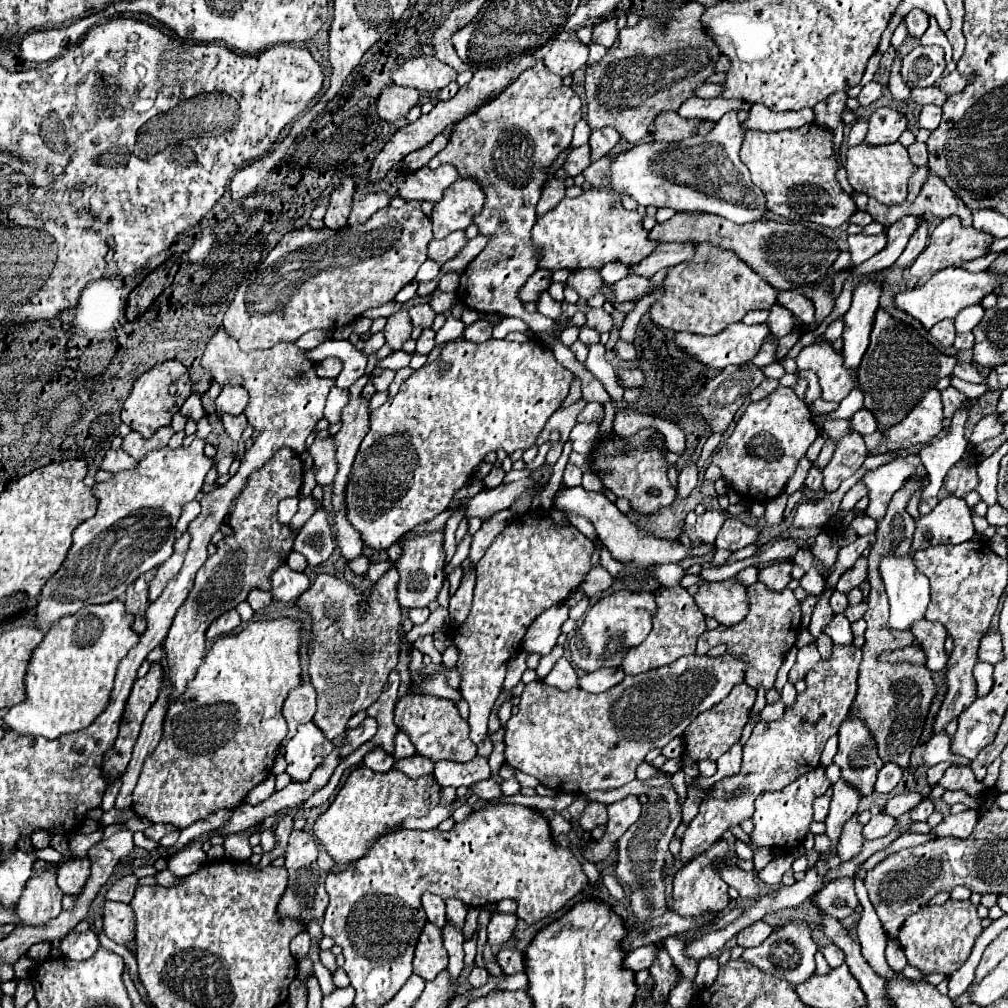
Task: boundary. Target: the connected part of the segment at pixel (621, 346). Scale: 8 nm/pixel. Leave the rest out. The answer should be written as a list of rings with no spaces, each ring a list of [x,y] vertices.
[[[619,339],[619,341],[617,341],[617,345],[615,345],[615,351],[617,351],[617,355],[619,355],[621,359],[625,359],[625,361],[631,361],[631,359],[635,359],[635,347],[633,347],[631,343],[623,341],[623,339]]]

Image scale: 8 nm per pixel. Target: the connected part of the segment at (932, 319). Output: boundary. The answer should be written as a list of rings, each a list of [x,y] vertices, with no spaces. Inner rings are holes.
[[[947,267],[939,273],[935,273],[929,281],[913,287],[913,289],[907,289],[903,293],[897,293],[893,297],[893,305],[911,315],[913,319],[917,319],[925,329],[931,329],[937,321],[943,321],[943,319],[955,319],[955,315],[967,307],[967,305],[977,305],[987,293],[991,293],[997,285],[999,285],[999,279],[1005,279],[1007,275],[997,275],[997,273],[991,273],[991,271],[981,271],[981,273],[969,273],[965,269],[959,269],[959,267]]]

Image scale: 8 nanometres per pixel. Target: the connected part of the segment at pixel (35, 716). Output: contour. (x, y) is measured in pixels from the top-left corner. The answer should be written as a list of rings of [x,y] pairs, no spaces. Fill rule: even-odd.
[[[115,599],[105,605],[91,605],[87,609],[81,609],[79,613],[67,615],[59,623],[55,623],[45,633],[39,647],[31,653],[27,673],[25,673],[25,695],[27,697],[23,703],[7,711],[7,715],[3,717],[5,723],[21,735],[41,735],[47,739],[57,739],[59,735],[75,733],[79,729],[89,727],[109,703],[109,695],[113,689],[113,679],[115,679],[119,661],[139,641],[137,633],[131,629],[131,621],[133,621],[133,615],[127,613],[125,605]]]

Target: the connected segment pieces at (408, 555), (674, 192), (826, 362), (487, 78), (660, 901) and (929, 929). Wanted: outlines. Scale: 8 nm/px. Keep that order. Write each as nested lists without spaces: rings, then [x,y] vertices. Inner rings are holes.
[[[433,531],[427,535],[415,535],[411,539],[401,541],[401,555],[395,561],[395,567],[399,571],[399,585],[397,585],[397,597],[399,605],[403,609],[415,609],[415,607],[427,607],[431,601],[437,599],[437,593],[443,585],[443,531]]]
[[[725,113],[719,121],[717,127],[709,135],[695,135],[689,139],[683,139],[681,143],[675,145],[663,145],[663,143],[641,143],[635,145],[633,149],[621,153],[617,161],[611,161],[611,157],[603,157],[599,161],[593,161],[583,175],[595,189],[607,189],[615,195],[627,193],[631,195],[639,205],[643,207],[671,207],[675,211],[699,211],[699,213],[711,213],[719,215],[723,219],[735,221],[735,223],[751,223],[759,221],[767,213],[767,199],[763,197],[761,189],[753,185],[749,169],[741,163],[739,159],[739,149],[743,143],[743,133],[745,129],[737,121],[737,113]]]
[[[813,343],[797,357],[799,369],[811,369],[819,377],[825,401],[843,401],[857,387],[857,377],[843,369],[843,357],[829,343]]]
[[[525,55],[519,63],[515,63],[515,65],[505,65],[505,67],[501,67],[501,69],[491,69],[491,67],[485,67],[485,69],[479,69],[475,75],[473,75],[473,79],[471,79],[471,83],[469,85],[465,85],[465,87],[461,87],[459,91],[457,91],[457,95],[455,97],[451,97],[449,101],[443,101],[443,103],[437,103],[435,107],[433,107],[433,111],[431,113],[427,113],[427,115],[421,115],[415,123],[409,123],[409,125],[405,125],[405,127],[401,127],[387,143],[385,143],[385,147],[381,149],[381,153],[373,159],[373,163],[371,163],[371,169],[369,169],[369,181],[371,183],[377,183],[377,181],[381,181],[399,161],[403,161],[411,151],[415,151],[415,149],[421,149],[421,147],[425,147],[435,135],[439,135],[449,123],[455,123],[455,121],[459,121],[459,119],[463,119],[465,115],[469,115],[469,113],[473,113],[477,107],[481,107],[483,105],[483,101],[487,101],[489,97],[493,97],[491,93],[501,93],[511,81],[515,81],[525,69],[529,69],[529,67],[533,67],[537,63],[537,59],[533,57],[533,55]]]
[[[671,775],[665,777],[657,777],[657,779],[647,779],[647,781],[631,781],[613,791],[589,791],[587,799],[591,801],[610,805],[623,799],[625,795],[629,795],[633,790],[635,795],[647,795],[649,801],[643,805],[641,817],[635,825],[631,825],[625,835],[619,839],[617,843],[617,851],[619,851],[619,861],[617,861],[617,877],[629,887],[631,895],[631,911],[633,917],[637,921],[641,919],[649,919],[649,917],[659,917],[663,915],[665,909],[665,879],[663,879],[663,863],[665,863],[665,853],[669,851],[669,841],[675,835],[675,829],[681,823],[681,803],[679,803],[679,795],[671,783]],[[655,901],[655,909],[647,909],[645,903],[653,903]]]
[[[949,899],[943,905],[927,905],[919,913],[907,917],[907,921],[903,923],[903,927],[899,931],[899,943],[901,943],[901,949],[905,951],[907,963],[917,967],[921,973],[953,975],[969,959],[971,949],[973,949],[977,937],[981,935],[981,931],[983,931],[983,927],[981,927],[981,917],[977,915],[977,905],[973,905],[969,899],[967,901],[953,901],[953,899]]]

